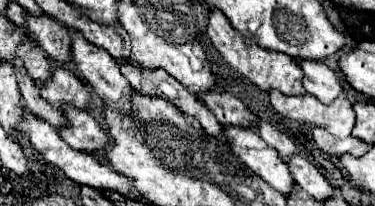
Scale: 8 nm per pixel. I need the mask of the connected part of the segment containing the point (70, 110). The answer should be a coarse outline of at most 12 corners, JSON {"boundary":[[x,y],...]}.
{"boundary":[[66,104],[58,134],[70,148],[94,152],[108,136],[86,110]]}

